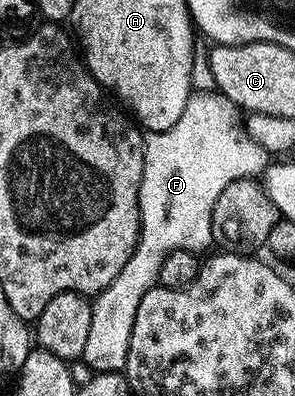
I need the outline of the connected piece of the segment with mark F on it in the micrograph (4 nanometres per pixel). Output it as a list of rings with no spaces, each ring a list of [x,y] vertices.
[[[220,92],[197,93],[190,93],[183,108],[183,116],[175,120],[171,129],[153,132],[146,137],[145,163],[141,177],[141,237],[131,260],[123,264],[123,272],[119,272],[113,283],[96,295],[92,303],[91,332],[87,332],[87,348],[83,348],[81,353],[81,358],[90,366],[90,371],[124,371],[139,300],[143,300],[152,286],[158,285],[166,255],[173,250],[201,252],[209,241],[214,241],[213,209],[215,200],[219,200],[219,192],[223,192],[223,188],[227,188],[227,184],[237,178],[260,175],[270,165],[271,155],[249,135],[242,111],[230,98]]]

